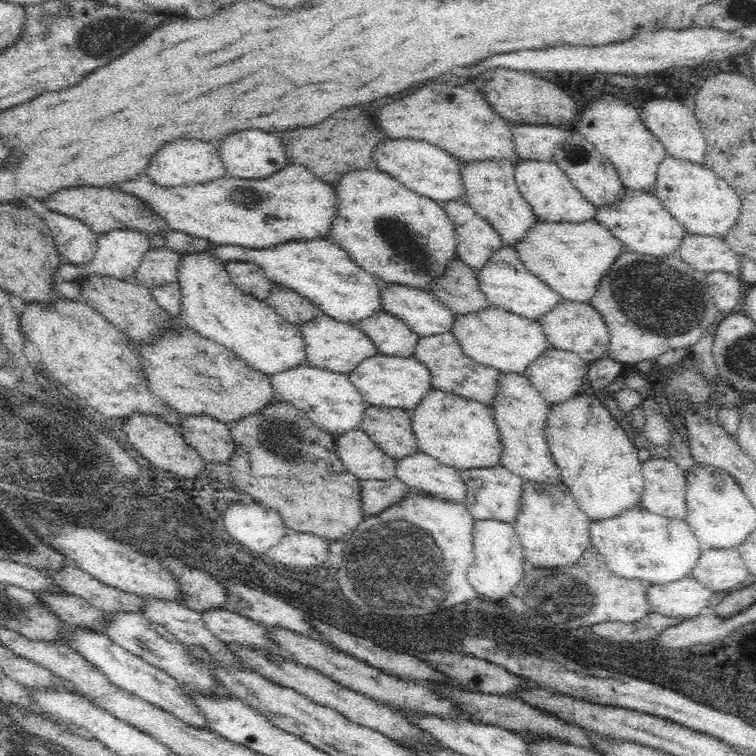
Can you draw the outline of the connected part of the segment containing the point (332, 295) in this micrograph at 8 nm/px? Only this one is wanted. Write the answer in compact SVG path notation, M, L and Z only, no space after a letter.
M295 240L272 248L246 248L236 245L213 245L208 253L222 261L240 261L261 266L267 278L291 289L314 304L321 313L344 324L357 324L382 313L381 282L355 263L348 252L331 240Z

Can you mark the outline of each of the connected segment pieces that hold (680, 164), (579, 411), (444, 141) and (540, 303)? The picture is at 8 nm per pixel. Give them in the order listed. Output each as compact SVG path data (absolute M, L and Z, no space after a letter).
M666 156L660 164L654 194L690 235L726 236L738 222L742 208L738 192L722 176L703 164L692 164L671 156Z
M584 393L570 398L564 404L552 404L550 407L546 428L548 447L558 467L560 480L575 498L579 509L590 520L606 520L612 516L620 516L624 510L639 506L645 486L642 462L638 459L637 448L626 437L622 425L618 425L618 415L610 402Z
M424 86L410 96L384 106L376 114L376 120L388 138L422 140L444 149L462 163L505 160L514 165L520 160L516 154L511 122L492 109L482 93L466 90L462 86Z
M503 246L500 248L492 256L490 262L477 272L477 278L491 307L530 320L540 320L540 318L548 315L548 312L551 312L560 302L563 302L562 296L558 292L552 291L548 284L545 284L536 274L526 268L526 265L520 260L518 253L512 247Z

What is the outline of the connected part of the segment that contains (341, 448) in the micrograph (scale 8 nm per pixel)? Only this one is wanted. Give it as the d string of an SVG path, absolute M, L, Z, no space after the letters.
M363 430L336 436L336 453L348 471L360 480L396 477L396 460L388 456Z

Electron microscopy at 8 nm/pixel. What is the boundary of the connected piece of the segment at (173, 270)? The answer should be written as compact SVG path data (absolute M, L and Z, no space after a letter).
M166 247L148 250L136 270L134 281L149 290L178 282L180 256Z

